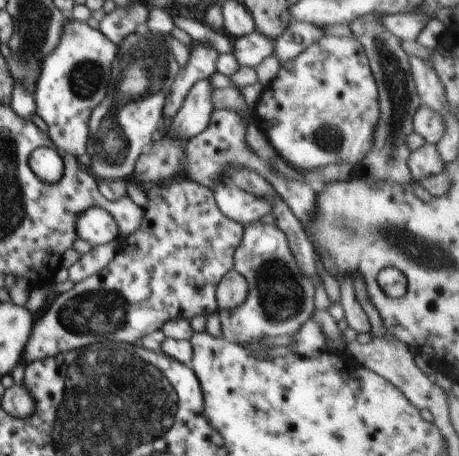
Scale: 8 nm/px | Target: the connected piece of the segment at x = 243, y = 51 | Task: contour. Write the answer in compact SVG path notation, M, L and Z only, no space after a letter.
M258 30L237 38L233 46L233 53L239 65L255 68L261 61L274 53L275 44Z

